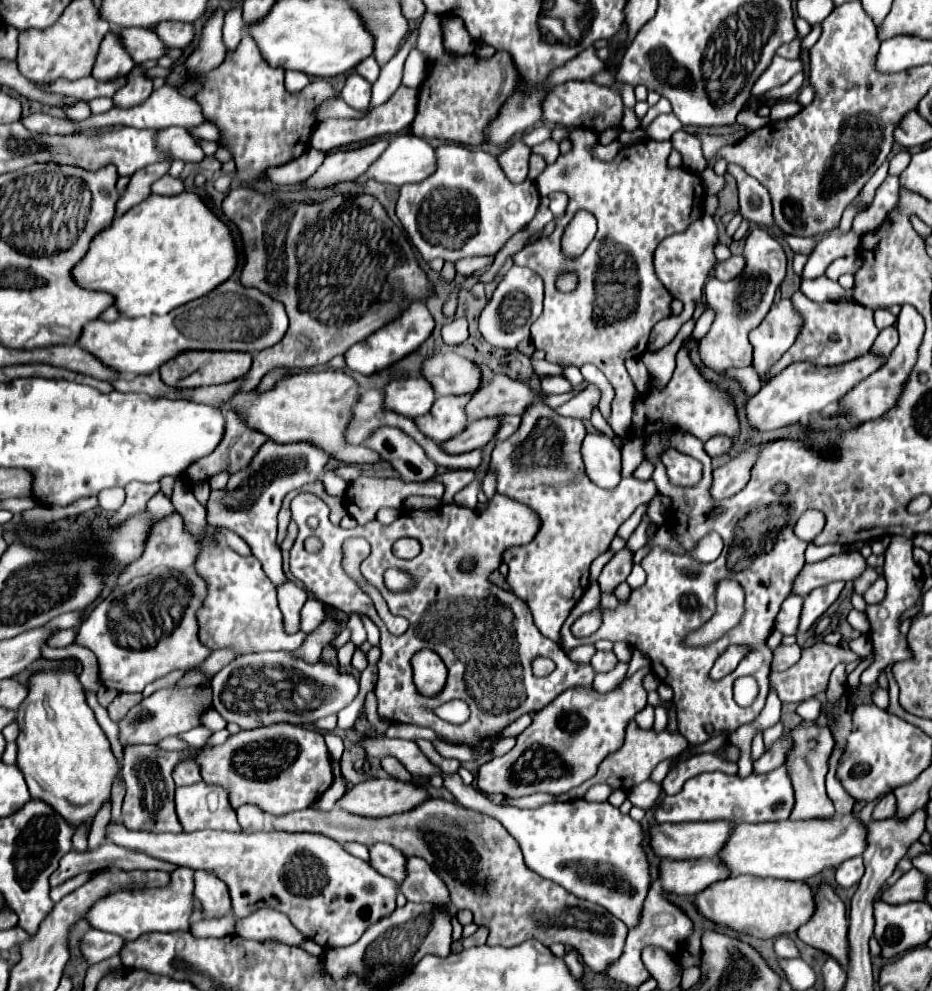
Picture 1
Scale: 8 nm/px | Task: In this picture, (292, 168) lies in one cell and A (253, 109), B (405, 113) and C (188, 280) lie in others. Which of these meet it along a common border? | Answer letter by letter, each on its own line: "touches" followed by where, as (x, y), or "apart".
A: touches (285, 162)
B: touches (318, 148)
C: apart

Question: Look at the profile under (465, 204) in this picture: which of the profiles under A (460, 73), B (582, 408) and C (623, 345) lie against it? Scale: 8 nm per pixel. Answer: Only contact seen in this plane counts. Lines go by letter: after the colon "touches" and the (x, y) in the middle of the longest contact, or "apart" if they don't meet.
A: touches (462, 145)
B: apart
C: touches (536, 188)

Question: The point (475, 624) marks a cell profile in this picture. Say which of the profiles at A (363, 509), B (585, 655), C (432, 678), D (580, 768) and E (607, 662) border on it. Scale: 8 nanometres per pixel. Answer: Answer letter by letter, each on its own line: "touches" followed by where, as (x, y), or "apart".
A: touches (366, 522)
B: touches (575, 661)
C: touches (412, 675)
D: touches (559, 695)
E: touches (593, 667)

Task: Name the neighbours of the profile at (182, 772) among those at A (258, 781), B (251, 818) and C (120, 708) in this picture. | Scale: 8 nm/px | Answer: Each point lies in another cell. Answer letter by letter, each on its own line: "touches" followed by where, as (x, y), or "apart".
A: touches (199, 766)
B: apart
C: apart

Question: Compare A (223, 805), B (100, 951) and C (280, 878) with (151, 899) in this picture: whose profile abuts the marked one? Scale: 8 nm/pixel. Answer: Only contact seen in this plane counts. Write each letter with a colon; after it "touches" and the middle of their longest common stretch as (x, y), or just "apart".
A: apart
B: touches (109, 932)
C: touches (186, 867)

